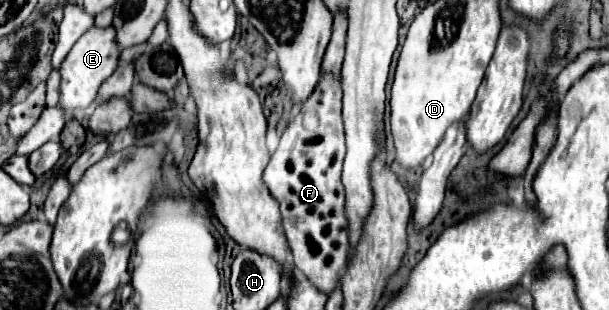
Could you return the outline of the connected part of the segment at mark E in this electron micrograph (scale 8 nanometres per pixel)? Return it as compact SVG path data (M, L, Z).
M92 26L86 34L82 34L82 38L72 46L66 60L60 66L60 74L62 74L60 106L64 108L64 112L90 106L94 102L96 92L98 92L100 84L104 82L104 78L108 78L116 70L118 58L120 58L120 50L118 50L114 26L106 26L106 28Z

